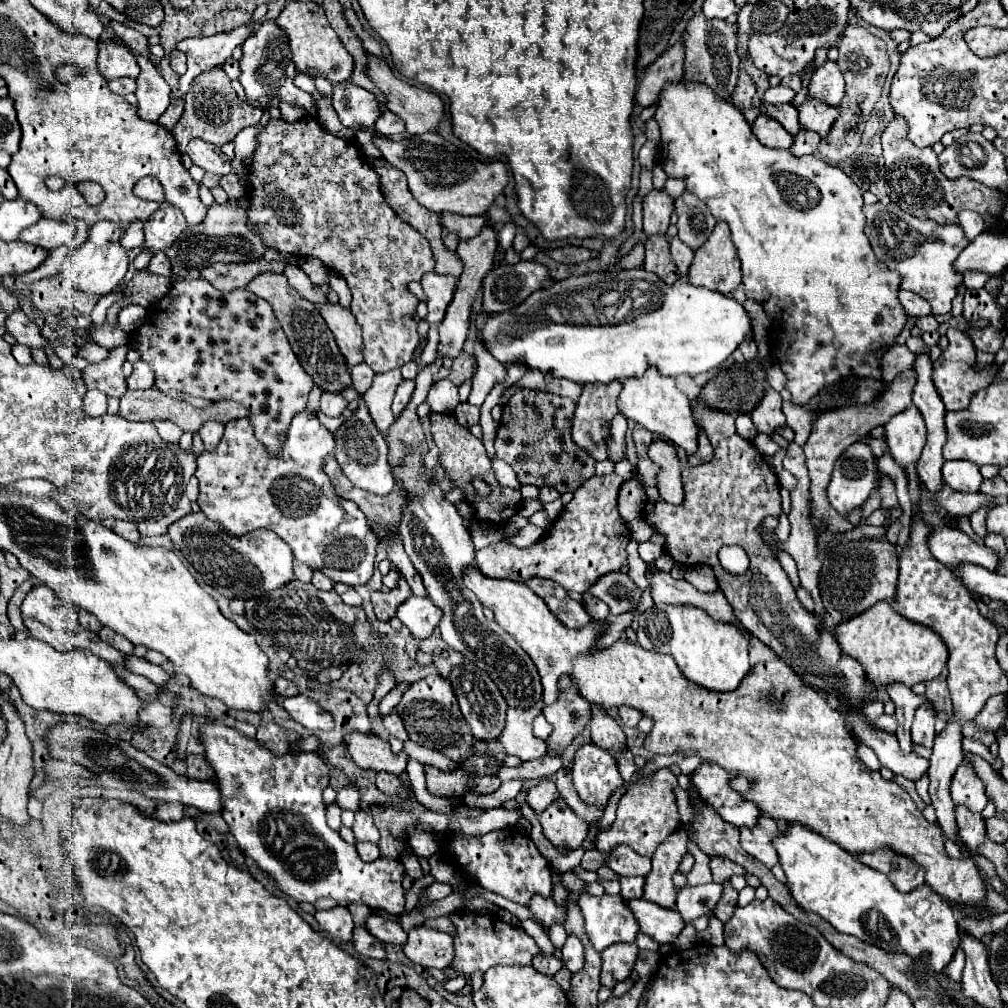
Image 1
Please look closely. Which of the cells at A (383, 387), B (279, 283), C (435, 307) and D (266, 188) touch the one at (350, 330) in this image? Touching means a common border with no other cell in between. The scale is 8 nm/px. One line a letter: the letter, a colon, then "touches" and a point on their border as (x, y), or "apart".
A: apart
B: touches (333, 337)
C: apart
D: touches (361, 332)

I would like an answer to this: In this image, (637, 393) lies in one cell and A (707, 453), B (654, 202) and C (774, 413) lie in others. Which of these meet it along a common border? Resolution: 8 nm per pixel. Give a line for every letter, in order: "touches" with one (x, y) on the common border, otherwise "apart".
A: touches (697, 443)
B: apart
C: apart

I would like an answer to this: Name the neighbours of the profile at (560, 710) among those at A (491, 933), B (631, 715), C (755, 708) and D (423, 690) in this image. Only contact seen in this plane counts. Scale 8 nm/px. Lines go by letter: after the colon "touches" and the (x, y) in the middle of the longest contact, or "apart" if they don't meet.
A: apart
B: apart
C: touches (575, 686)
D: apart

